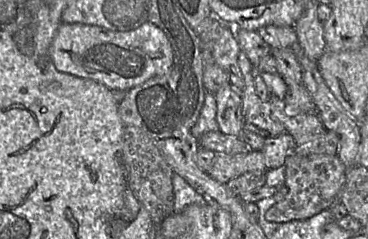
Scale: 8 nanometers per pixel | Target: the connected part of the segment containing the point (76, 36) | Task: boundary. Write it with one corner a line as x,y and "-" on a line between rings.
149,22
127,32
62,23
49,52
59,72
96,81
118,92
126,92
147,80
166,74
174,63
173,48
167,35

